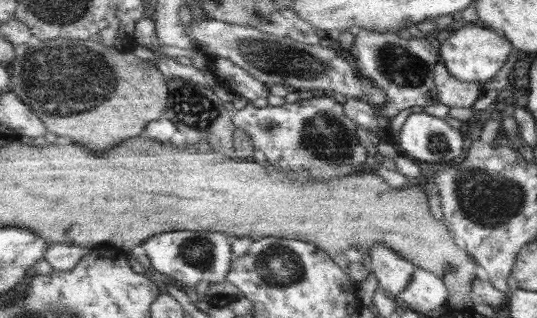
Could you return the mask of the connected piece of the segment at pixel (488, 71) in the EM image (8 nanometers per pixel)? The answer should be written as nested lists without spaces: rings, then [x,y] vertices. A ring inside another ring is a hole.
[[[469,23],[461,29],[457,27],[452,37],[448,37],[439,47],[442,62],[447,65],[449,72],[465,83],[483,83],[493,79],[503,69],[514,48],[513,42],[507,37],[486,28],[485,25],[475,23]]]

